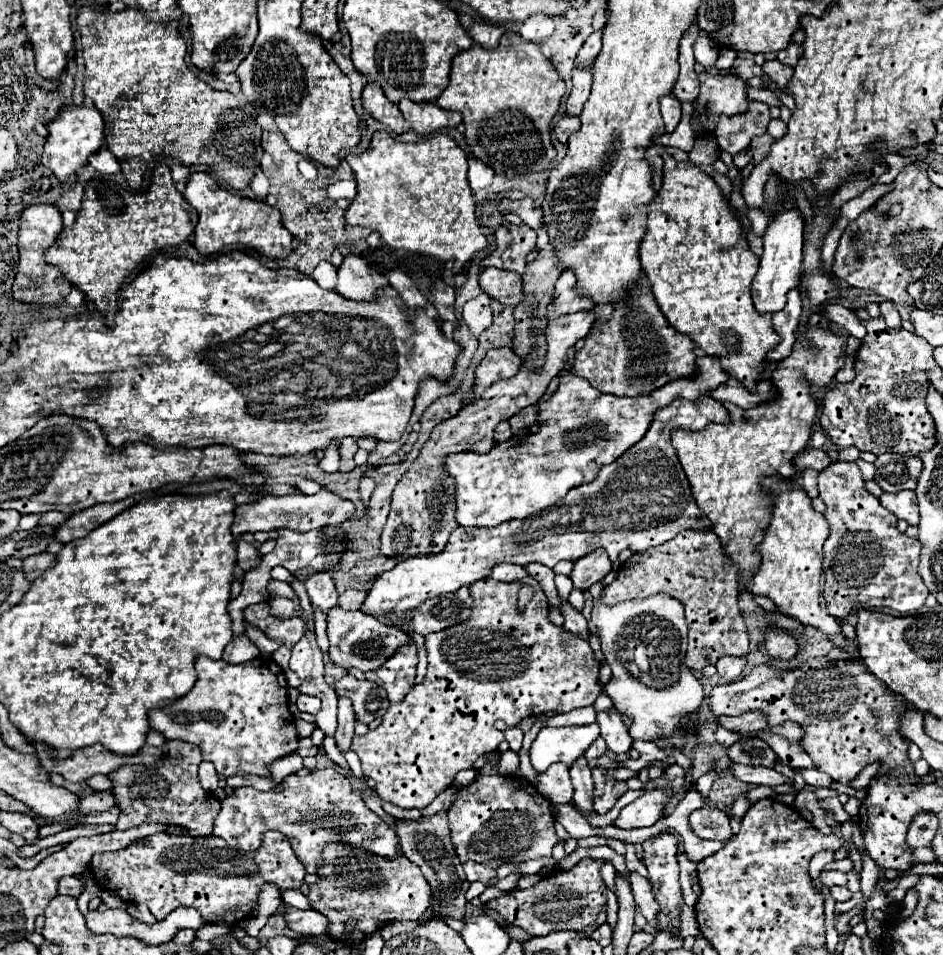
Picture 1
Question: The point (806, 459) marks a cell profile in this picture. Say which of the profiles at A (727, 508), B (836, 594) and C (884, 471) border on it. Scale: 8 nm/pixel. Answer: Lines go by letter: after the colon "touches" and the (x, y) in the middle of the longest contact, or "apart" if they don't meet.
A: touches (795, 456)
B: touches (825, 467)
C: apart

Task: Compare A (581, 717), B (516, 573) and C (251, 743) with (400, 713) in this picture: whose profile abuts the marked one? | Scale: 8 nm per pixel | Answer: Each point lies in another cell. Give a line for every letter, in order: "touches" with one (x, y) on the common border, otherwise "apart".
A: touches (574, 708)
B: touches (507, 581)
C: apart

